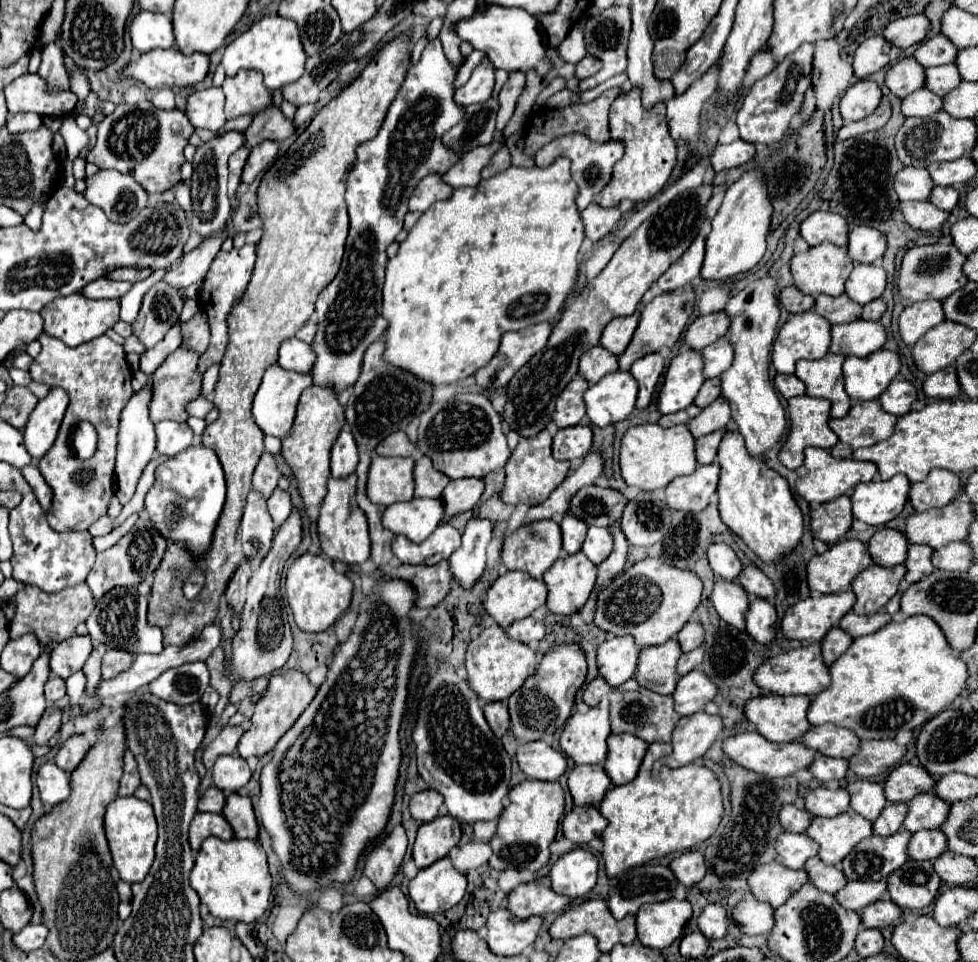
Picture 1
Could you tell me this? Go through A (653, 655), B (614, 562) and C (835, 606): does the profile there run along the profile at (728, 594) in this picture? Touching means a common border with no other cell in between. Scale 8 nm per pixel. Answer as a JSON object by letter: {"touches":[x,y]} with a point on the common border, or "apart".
{"A":"apart","B":"apart","C":"apart"}

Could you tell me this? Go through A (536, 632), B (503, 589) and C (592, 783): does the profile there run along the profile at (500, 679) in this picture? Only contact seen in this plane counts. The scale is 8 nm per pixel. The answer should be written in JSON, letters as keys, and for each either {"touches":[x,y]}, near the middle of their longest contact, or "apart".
{"A":{"touches":[515,640]},"B":{"touches":[498,624]},"C":"apart"}

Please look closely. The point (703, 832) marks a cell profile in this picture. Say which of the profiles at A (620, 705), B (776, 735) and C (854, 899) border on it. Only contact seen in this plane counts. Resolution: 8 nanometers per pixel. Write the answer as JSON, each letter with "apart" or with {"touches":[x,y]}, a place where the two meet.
{"A":{"touches":[660,740]},"B":"apart","C":"apart"}

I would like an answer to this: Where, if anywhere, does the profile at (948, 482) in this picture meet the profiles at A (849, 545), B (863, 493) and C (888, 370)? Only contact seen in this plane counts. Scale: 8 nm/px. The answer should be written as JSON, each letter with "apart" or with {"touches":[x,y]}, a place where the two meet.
{"A":"apart","B":{"touches":[908,492]},"C":"apart"}

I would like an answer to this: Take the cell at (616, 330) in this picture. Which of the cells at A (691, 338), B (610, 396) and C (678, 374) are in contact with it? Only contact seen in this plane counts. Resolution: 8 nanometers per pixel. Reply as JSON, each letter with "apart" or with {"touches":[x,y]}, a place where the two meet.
{"A":"apart","B":"apart","C":"apart"}

